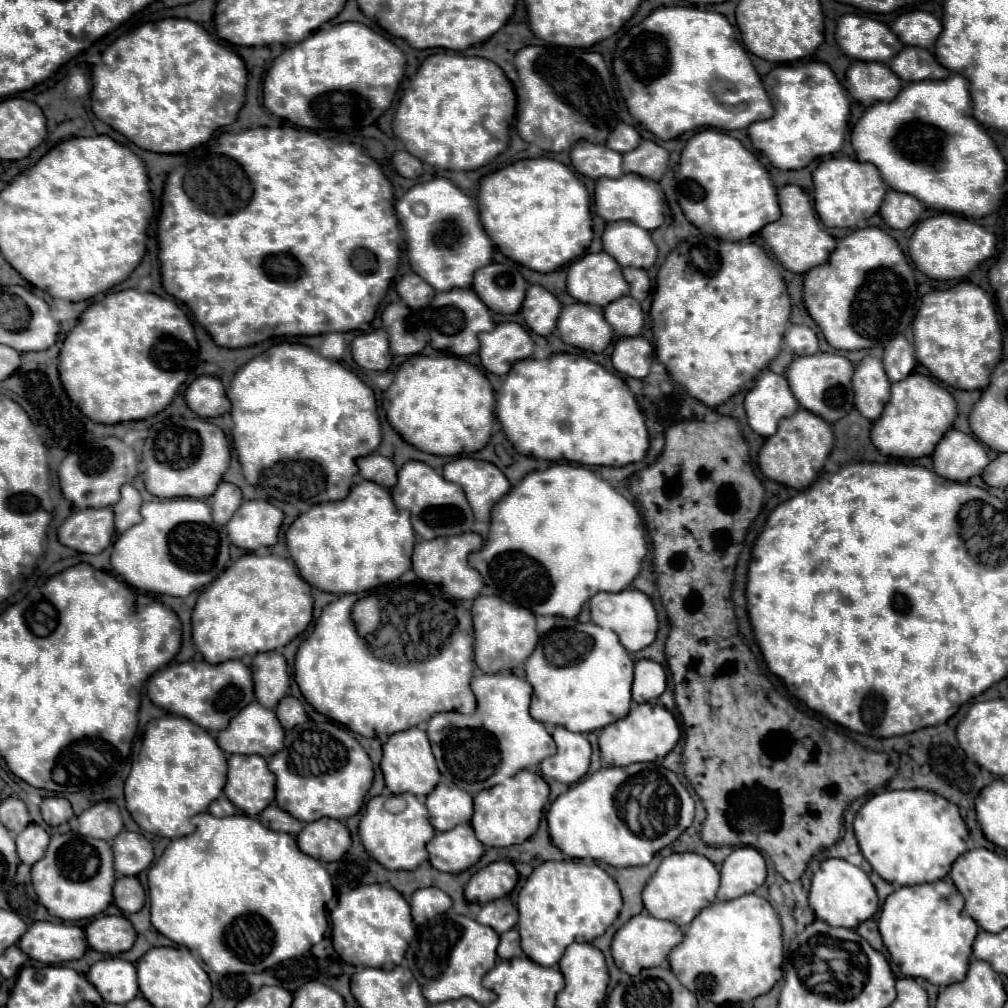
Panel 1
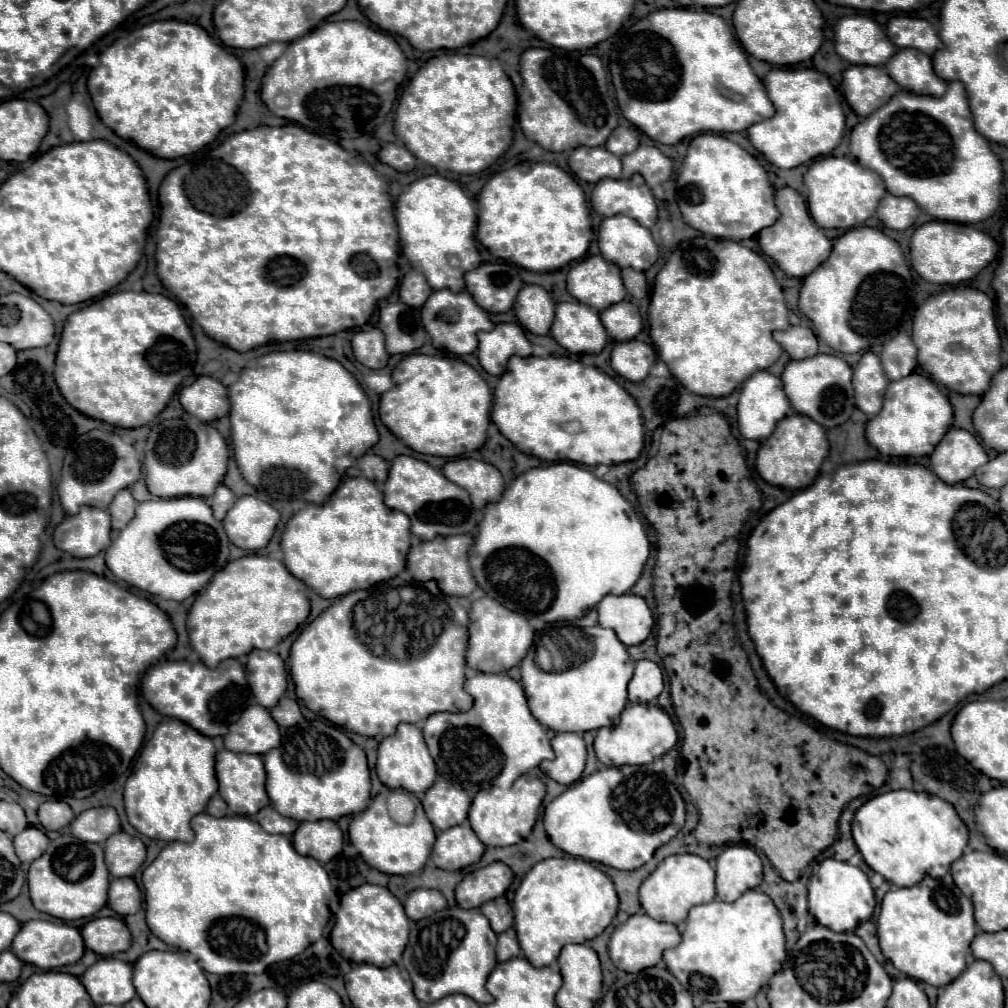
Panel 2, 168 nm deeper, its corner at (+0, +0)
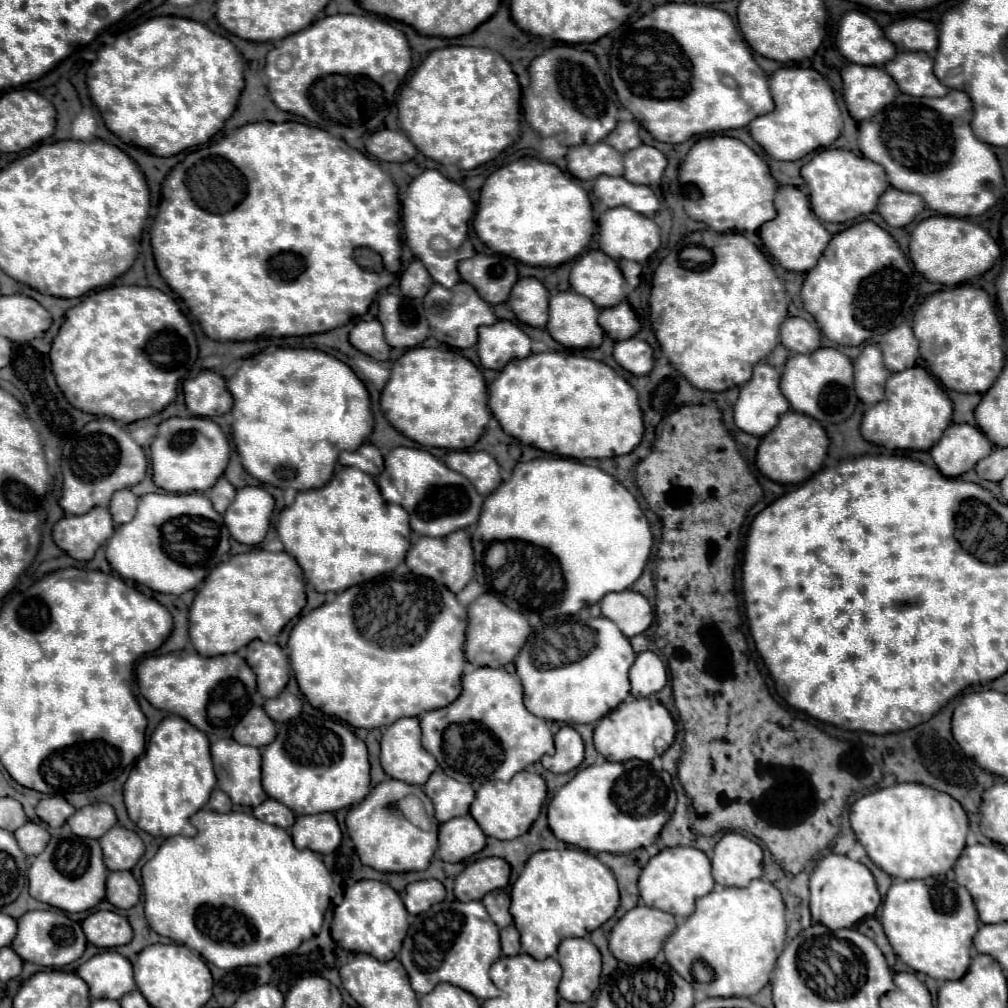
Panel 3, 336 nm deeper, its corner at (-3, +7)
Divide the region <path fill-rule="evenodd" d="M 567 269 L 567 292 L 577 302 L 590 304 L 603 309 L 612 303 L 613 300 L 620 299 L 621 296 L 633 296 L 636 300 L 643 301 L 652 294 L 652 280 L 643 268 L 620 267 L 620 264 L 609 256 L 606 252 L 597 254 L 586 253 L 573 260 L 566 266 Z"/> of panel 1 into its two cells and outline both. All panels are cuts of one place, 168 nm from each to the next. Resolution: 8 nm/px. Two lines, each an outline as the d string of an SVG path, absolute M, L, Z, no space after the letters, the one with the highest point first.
M606 252L583 254L566 269L567 292L577 302L603 309L613 300L629 295L620 264Z
M621 267L624 279L629 284L629 295L643 301L652 294L652 280L643 268Z

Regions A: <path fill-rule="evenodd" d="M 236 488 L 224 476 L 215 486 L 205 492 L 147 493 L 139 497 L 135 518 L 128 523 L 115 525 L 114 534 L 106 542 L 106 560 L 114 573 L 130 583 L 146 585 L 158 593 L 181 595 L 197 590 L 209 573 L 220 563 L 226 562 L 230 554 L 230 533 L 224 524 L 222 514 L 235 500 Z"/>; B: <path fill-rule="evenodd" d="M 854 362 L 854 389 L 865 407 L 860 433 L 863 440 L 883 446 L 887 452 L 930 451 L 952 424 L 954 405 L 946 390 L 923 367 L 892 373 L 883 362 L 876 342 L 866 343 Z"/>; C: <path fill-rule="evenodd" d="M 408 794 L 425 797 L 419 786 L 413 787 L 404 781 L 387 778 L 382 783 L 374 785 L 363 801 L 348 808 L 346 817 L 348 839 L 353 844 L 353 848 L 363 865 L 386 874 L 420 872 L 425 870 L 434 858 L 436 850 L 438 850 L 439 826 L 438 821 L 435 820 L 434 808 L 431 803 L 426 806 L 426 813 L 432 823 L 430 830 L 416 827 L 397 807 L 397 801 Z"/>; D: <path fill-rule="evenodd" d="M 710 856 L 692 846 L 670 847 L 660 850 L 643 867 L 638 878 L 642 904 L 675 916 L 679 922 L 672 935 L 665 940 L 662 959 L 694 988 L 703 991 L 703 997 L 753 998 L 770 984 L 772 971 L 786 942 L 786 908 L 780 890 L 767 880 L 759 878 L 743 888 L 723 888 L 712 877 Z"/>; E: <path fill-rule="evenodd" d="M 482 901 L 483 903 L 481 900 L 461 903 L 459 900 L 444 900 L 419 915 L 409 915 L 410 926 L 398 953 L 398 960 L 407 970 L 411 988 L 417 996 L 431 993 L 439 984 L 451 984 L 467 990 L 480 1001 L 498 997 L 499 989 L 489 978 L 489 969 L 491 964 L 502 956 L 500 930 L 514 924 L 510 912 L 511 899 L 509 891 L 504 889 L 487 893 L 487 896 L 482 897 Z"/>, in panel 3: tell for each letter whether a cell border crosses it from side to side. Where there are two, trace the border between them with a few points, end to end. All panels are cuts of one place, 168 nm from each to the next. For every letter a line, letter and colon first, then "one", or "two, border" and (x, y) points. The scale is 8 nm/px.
A: two, border (204, 492), (203, 494), (210, 501), (214, 510), (221, 514)
B: two, border (892, 373), (884, 385), (883, 397), (877, 403), (865, 407)
C: one
D: two, border (717, 885), (708, 893), (699, 896), (695, 900), (692, 913), (682, 919)
E: two, border (483, 903), (483, 908), (488, 916), (500, 929)

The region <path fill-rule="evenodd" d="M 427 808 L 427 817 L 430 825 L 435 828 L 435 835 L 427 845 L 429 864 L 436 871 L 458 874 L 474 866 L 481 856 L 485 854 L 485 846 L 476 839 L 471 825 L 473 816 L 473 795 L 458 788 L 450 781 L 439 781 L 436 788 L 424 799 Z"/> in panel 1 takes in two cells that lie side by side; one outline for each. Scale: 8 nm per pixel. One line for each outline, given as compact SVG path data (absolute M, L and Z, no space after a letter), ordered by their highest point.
M439 781L424 799L427 817L435 831L447 831L459 824L471 823L473 795L450 781Z
M471 823L437 831L427 845L429 864L436 871L458 874L474 866L485 854L485 846L476 839Z

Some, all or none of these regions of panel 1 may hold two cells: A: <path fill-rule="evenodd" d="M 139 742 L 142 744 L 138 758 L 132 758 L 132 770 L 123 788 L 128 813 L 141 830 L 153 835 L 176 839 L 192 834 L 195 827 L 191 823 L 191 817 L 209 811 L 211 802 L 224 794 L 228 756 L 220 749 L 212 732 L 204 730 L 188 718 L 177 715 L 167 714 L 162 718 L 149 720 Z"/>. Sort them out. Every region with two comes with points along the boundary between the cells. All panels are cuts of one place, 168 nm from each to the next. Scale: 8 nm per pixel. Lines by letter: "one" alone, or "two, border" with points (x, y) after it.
A: one

